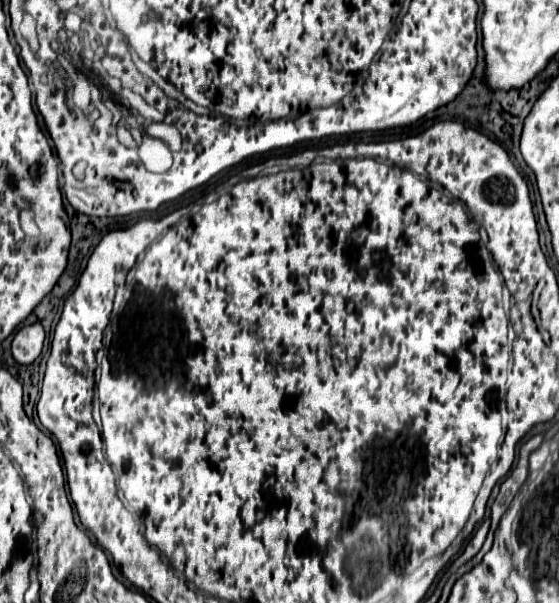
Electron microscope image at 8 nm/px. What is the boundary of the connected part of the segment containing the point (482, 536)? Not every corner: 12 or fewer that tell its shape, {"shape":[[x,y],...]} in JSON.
{"shape":[[484,521],[476,533],[472,535],[470,545],[474,551],[480,547],[486,541],[490,521]]}

